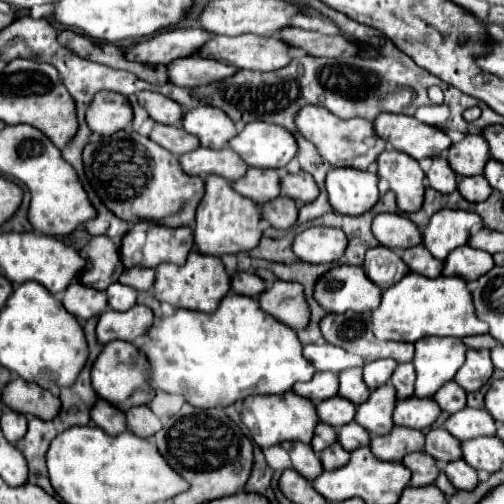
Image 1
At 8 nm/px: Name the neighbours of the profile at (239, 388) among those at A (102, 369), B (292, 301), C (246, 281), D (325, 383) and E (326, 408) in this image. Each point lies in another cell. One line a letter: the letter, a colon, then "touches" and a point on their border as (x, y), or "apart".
A: touches (146, 367)
B: touches (273, 316)
C: touches (242, 294)
D: touches (303, 381)
E: apart

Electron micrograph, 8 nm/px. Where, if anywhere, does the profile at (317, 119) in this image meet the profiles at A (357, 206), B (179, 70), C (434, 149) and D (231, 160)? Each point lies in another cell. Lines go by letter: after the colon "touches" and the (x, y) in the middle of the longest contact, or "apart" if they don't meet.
A: touches (349, 167)
B: apart
C: touches (378, 135)
D: apart

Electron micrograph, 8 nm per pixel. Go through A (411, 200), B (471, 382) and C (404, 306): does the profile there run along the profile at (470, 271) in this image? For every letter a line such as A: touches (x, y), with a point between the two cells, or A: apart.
A: apart
B: apart
C: touches (456, 276)

